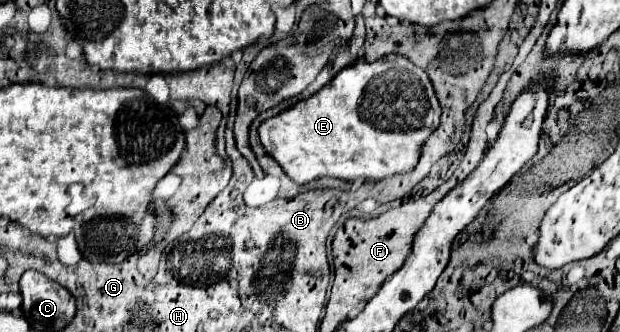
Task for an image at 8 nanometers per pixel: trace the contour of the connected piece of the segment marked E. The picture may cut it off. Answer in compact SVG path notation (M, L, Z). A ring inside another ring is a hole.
M388 54L374 64L358 62L344 68L310 98L304 98L286 112L264 120L258 128L258 136L266 152L296 184L308 184L326 176L346 182L354 182L358 178L380 182L394 174L406 174L414 170L420 160L424 142L438 128L438 124L440 102L428 74L406 60L406 56Z

